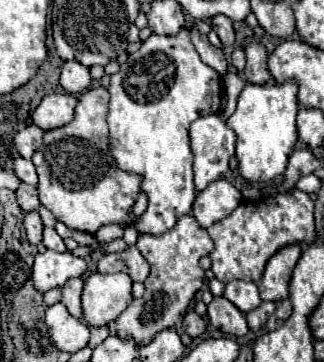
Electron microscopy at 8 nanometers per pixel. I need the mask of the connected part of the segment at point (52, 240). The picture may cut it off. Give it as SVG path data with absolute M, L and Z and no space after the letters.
M46 227L44 229L44 241L42 241L48 249L54 249L54 251L66 251L66 245L64 245L64 239L56 233L56 229L50 229Z

